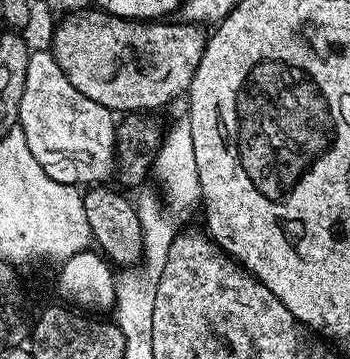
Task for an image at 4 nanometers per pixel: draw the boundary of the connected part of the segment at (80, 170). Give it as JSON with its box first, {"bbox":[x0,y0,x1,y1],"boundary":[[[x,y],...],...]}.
{"bbox":[18,51,118,187],"boundary":[[[38,51],[32,53],[30,67],[26,67],[26,91],[22,91],[20,119],[18,127],[26,135],[26,143],[30,147],[34,159],[42,166],[42,171],[50,175],[58,183],[66,187],[91,187],[97,183],[107,182],[113,176],[116,162],[116,127],[118,121],[112,110],[102,107],[102,103],[94,103],[94,99],[86,99],[70,79],[58,67],[51,52]]]}

